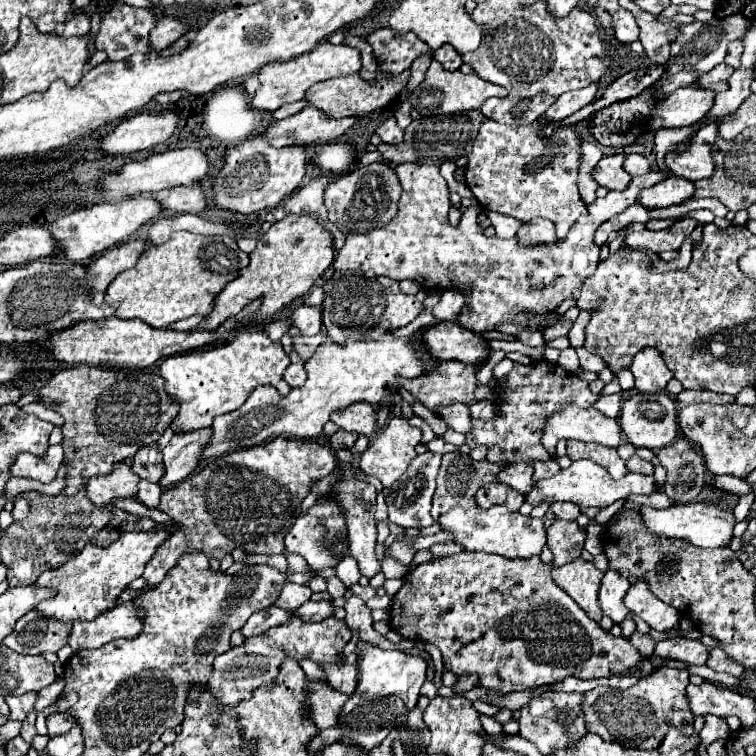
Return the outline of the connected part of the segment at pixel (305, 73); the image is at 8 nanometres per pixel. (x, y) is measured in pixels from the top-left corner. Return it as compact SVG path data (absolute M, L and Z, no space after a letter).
M327 39L317 43L317 47L305 55L299 55L297 59L289 59L289 61L277 61L277 63L269 63L265 67L261 67L259 71L259 89L253 95L251 107L253 109L267 109L267 111L275 111L281 105L287 103L295 103L299 99L305 97L305 91L309 91L309 87L313 83L319 81L327 81L333 77L341 77L341 75L351 75L357 73L361 69L361 51L357 51L355 47L349 45L333 45Z

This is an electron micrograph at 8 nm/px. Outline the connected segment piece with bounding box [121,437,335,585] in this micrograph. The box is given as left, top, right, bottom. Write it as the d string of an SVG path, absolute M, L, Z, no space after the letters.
M275 437L261 445L227 453L211 461L211 467L201 467L201 471L189 475L181 483L167 487L161 493L159 511L171 517L171 525L159 525L149 517L137 517L133 523L123 523L121 533L151 531L157 527L169 531L169 539L157 547L153 559L145 567L143 579L147 585L157 585L187 551L205 551L217 559L223 559L225 553L237 547L247 553L283 553L285 531L293 527L293 519L301 513L301 501L309 493L309 483L327 477L333 469L335 457L331 449L311 439Z

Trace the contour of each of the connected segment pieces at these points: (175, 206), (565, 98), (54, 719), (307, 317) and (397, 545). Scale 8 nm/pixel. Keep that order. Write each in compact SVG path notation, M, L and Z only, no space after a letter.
M191 185L191 187L173 187L173 189L165 189L159 191L155 197L163 207L173 209L177 213L201 213L205 211L205 191L199 185Z
M591 83L589 87L563 93L563 95L545 111L543 119L545 119L545 121L563 121L563 119L567 119L569 115L573 115L573 113L577 113L579 109L583 109L585 105L589 105L589 103L597 97L597 91L599 91L599 85L597 85L597 83Z
M51 713L51 715L47 717L49 737L63 735L63 733L67 733L73 725L75 725L75 719L73 719L69 713Z
M301 305L293 311L291 321L303 335L317 335L317 333L321 333L321 325L323 325L321 323L321 307Z
M394 541L390 546L391 555L405 566L409 566L414 558L415 551L407 543Z

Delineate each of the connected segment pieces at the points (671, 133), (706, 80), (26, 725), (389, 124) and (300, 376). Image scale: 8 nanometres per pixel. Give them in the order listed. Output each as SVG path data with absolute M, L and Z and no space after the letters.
M699 121L696 124L682 128L662 128L653 132L656 163L666 174L666 177L671 175L671 171L665 164L664 154L669 151L672 146L687 139L694 131L704 127L707 123L711 123L711 121Z
M721 63L721 65L713 67L709 73L701 75L701 77L699 77L699 81L697 81L697 85L699 85L699 87L713 89L713 91L717 91L717 93L727 91L727 87L729 87L729 83L727 83L727 81L729 81L729 75L733 75L733 71L735 71L735 69L731 69L729 65Z
M31 711L27 717L25 717L25 721L23 721L23 727L21 727L21 733L19 733L27 743L31 743L33 741L33 737L37 735L37 731L35 731L35 711Z
M389 117L381 127L377 127L375 131L383 143L399 143L403 139L403 129L397 127L395 117Z
M293 359L293 361L289 363L289 367L285 369L283 379L285 379L291 387L301 387L301 385L305 383L305 379L307 379L305 369L303 369L303 361L301 361L301 359L299 359L299 361Z

